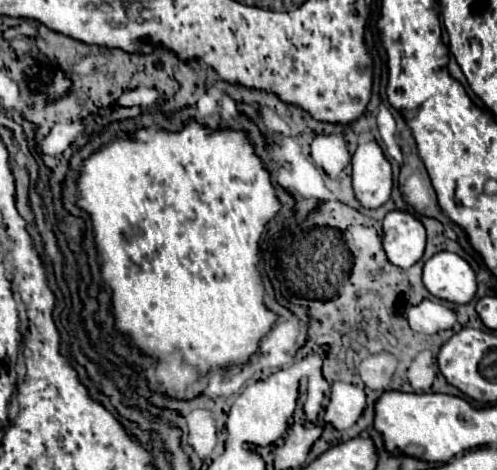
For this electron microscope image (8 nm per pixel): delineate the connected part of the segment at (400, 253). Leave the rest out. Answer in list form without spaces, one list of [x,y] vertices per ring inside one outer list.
[[[398,210],[388,212],[382,222],[382,230],[384,252],[394,266],[406,270],[422,258],[426,246],[426,230],[412,214]]]

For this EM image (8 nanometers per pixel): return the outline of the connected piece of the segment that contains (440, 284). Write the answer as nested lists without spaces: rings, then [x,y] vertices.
[[[438,252],[424,262],[426,290],[452,304],[468,304],[476,294],[476,276],[466,260],[452,252]]]

